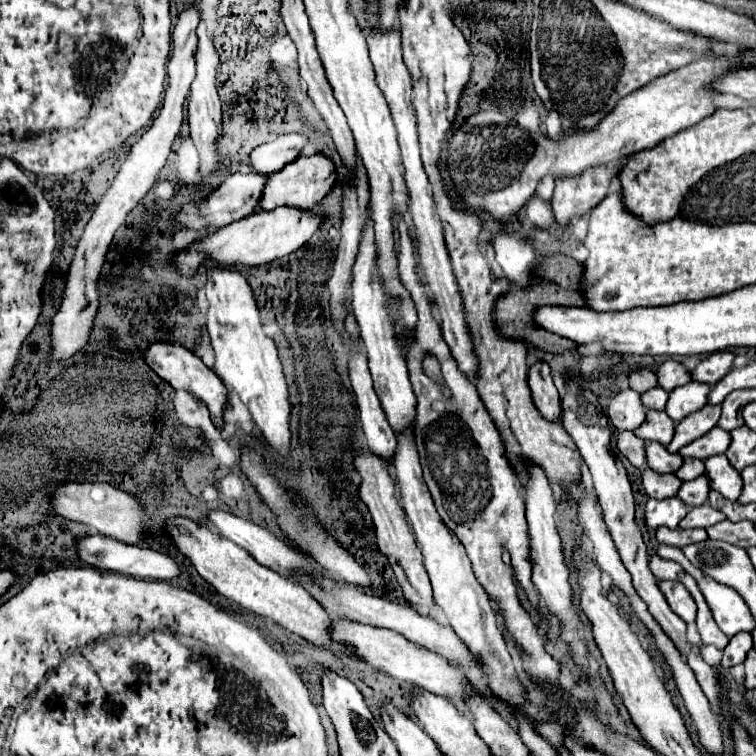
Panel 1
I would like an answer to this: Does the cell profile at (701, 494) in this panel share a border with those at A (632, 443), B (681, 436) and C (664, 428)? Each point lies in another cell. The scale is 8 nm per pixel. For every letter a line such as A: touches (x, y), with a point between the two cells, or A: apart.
A: apart
B: apart
C: apart

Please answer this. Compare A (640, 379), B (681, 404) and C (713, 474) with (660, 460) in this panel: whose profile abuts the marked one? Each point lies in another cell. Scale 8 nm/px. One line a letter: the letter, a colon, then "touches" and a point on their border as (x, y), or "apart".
A: apart
B: apart
C: apart

